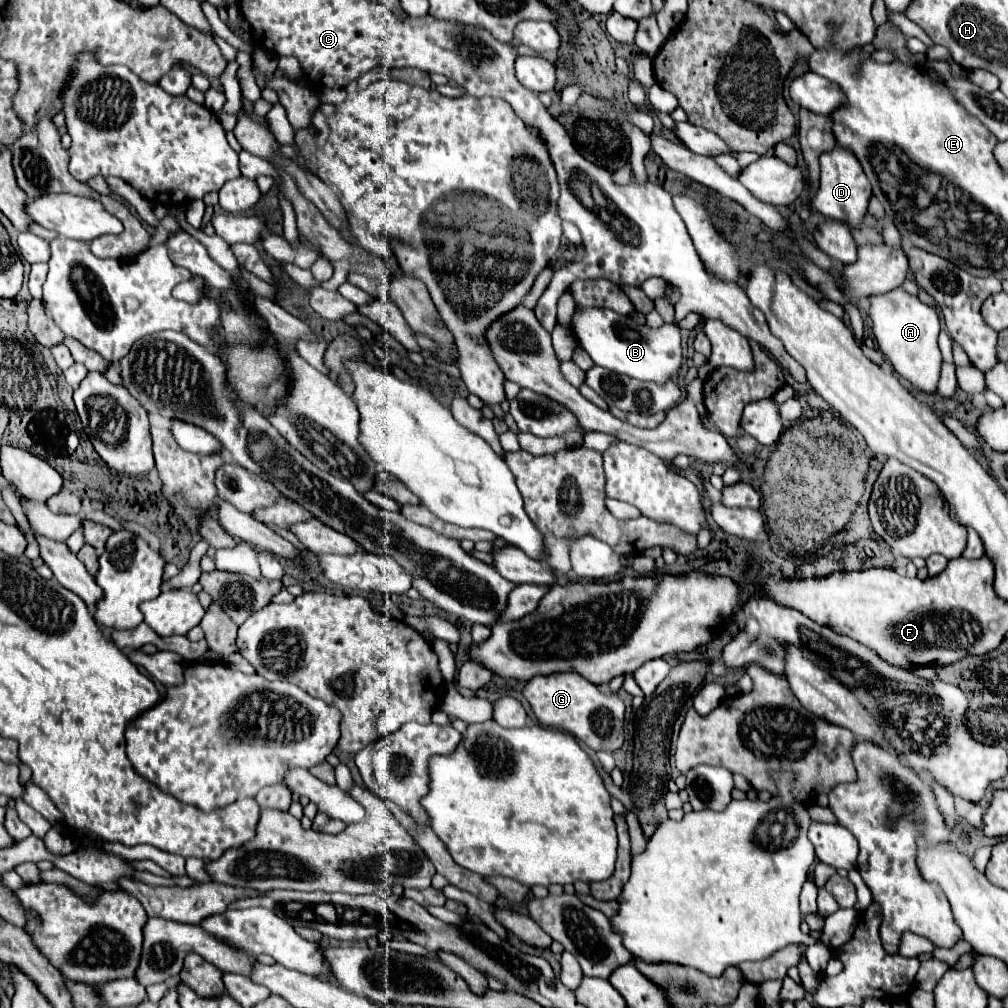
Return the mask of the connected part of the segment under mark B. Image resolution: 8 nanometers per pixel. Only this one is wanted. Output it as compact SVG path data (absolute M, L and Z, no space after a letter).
M577 309L571 319L571 329L579 341L579 347L589 353L595 365L607 367L621 375L663 385L677 377L681 369L683 339L677 325L661 325L655 329L647 323L633 321L631 317L617 315L611 309Z

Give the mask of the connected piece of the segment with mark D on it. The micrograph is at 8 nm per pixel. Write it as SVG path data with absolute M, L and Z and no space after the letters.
M837 145L829 153L823 153L819 161L821 161L821 185L819 193L813 199L813 207L821 211L825 217L841 219L853 227L861 227L861 219L867 211L867 203L871 197L871 187L859 159L853 155L851 149Z

